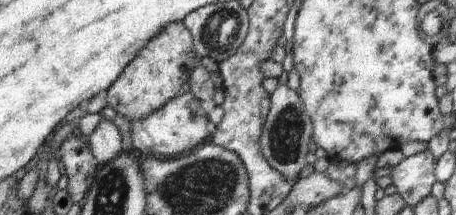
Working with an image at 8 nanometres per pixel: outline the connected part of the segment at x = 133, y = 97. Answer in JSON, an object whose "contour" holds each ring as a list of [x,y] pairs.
{"contour":[[[182,21],[168,24],[142,47],[121,76],[106,90],[108,106],[131,123],[145,120],[152,112],[159,110],[179,94],[181,86],[188,82],[191,72],[198,64],[194,40],[187,27]]]}

